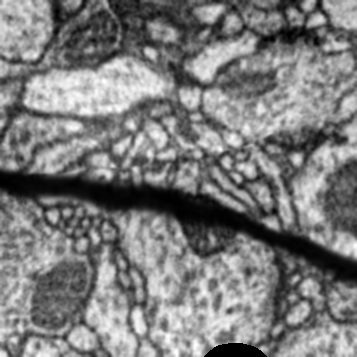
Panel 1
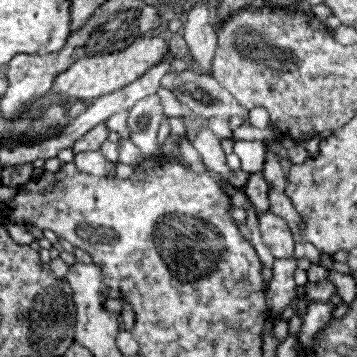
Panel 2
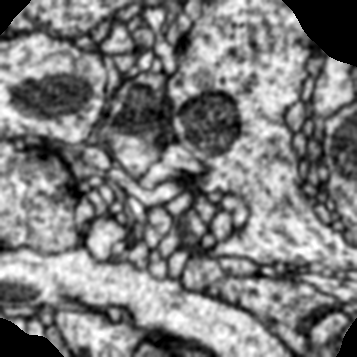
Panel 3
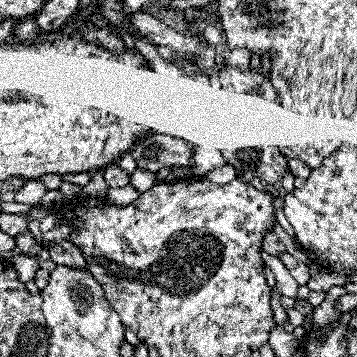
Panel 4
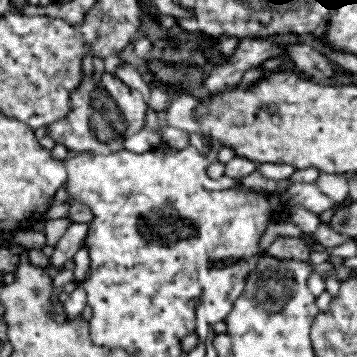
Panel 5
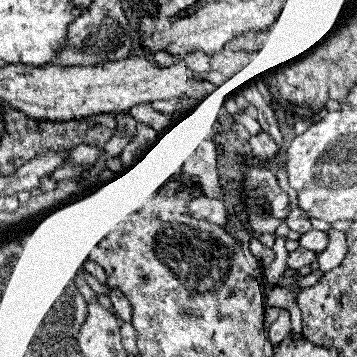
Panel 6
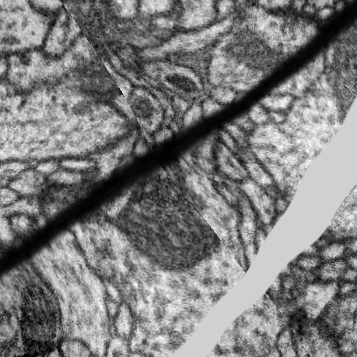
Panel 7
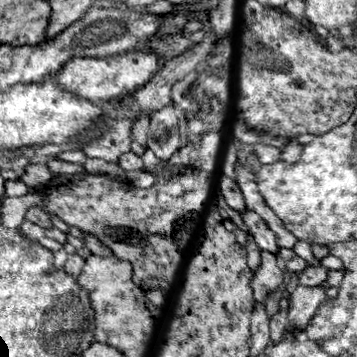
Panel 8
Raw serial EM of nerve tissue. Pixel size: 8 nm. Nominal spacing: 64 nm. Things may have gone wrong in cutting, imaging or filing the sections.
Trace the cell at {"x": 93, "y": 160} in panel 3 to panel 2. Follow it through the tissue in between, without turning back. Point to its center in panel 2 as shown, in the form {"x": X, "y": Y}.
{"x": 256, "y": 189}

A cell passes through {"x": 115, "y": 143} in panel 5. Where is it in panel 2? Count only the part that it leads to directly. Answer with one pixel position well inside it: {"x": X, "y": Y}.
{"x": 220, "y": 127}

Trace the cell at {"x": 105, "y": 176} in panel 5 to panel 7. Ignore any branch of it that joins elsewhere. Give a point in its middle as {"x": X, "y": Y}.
{"x": 153, "y": 215}

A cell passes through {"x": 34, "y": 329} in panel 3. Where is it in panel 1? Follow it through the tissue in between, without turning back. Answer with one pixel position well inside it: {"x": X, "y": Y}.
{"x": 231, "y": 25}

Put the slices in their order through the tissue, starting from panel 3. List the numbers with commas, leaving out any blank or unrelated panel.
3, 6, 1, 2, 8, 7, 4, 5

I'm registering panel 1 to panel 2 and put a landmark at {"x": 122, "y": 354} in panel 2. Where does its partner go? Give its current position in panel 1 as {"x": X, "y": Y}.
{"x": 135, "y": 340}

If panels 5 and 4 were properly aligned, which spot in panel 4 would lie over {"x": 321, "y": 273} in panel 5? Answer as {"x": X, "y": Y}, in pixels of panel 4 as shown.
{"x": 33, "y": 268}

